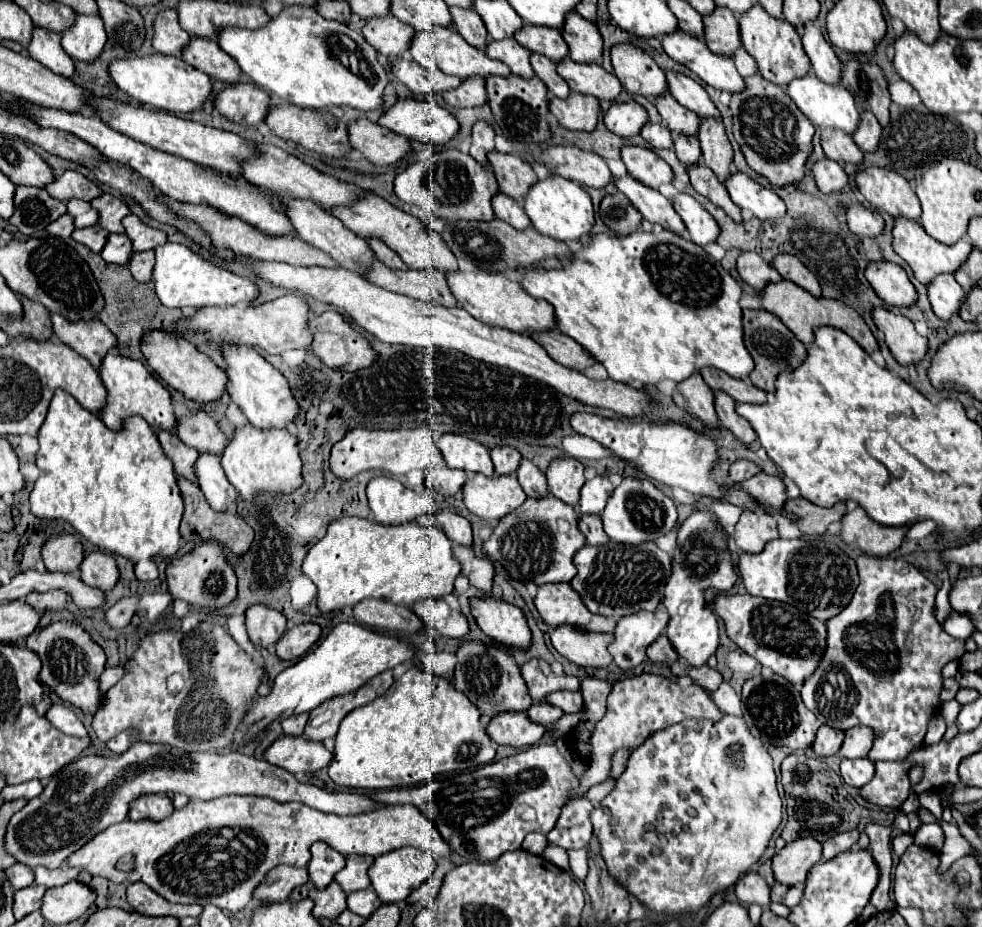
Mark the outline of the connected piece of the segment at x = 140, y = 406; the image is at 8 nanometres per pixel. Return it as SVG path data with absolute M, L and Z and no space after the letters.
M107 353L105 359L103 359L103 365L99 369L99 375L107 387L107 405L105 409L101 411L101 419L103 423L113 429L113 431L119 431L123 429L123 421L133 417L133 415L139 415L143 417L155 431L177 431L177 425L179 419L173 411L173 401L171 401L171 395L169 391L145 369L143 363L135 361L135 359L129 359L129 357L121 357L117 353Z

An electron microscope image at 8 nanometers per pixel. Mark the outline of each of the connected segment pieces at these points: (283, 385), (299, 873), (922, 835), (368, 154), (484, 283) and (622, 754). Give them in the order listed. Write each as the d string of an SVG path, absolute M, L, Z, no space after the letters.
M231 347L223 351L227 361L227 393L231 401L245 413L249 423L257 429L287 429L289 423L295 423L299 415L299 403L293 397L289 381L273 365L269 365L255 349L251 347Z
M279 865L279 867L273 867L271 871L267 871L263 881L255 887L253 899L259 905L263 905L263 903L281 903L281 901L287 901L289 891L293 891L295 887L299 887L307 881L309 881L307 867L299 869L299 867Z
M939 823L921 825L919 831L913 835L913 839L915 839L915 845L921 845L921 847L933 849L933 851L941 851L945 845L945 833Z
M359 119L349 127L349 141L353 149L361 151L363 157L377 167L397 163L411 153L411 143L407 137L397 135L391 129L385 129L367 119Z
M481 269L471 273L455 271L455 273L447 273L447 281L459 305L483 323L489 323L493 327L507 329L513 333L521 333L521 335L553 331L557 327L553 305L541 299L533 299L531 295L527 295L527 291L523 291L519 283L507 279L503 273L485 273Z
M619 751L619 753L615 753L615 757L613 757L613 771L611 771L611 777L619 777L619 775L623 773L623 767L625 767L629 755L631 755L631 751Z

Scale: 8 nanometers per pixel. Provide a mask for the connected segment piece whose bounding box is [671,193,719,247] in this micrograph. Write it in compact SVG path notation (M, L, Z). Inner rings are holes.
M677 193L671 201L673 201L675 211L681 215L695 245L707 247L709 243L717 241L717 237L719 237L717 221L691 195Z

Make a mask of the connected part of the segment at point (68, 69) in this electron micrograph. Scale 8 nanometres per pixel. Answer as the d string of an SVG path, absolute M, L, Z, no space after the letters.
M35 27L33 39L27 47L27 55L31 59L37 59L41 65L45 65L47 69L51 69L57 75L71 77L75 73L73 59L61 47L61 35L55 35L53 31Z

